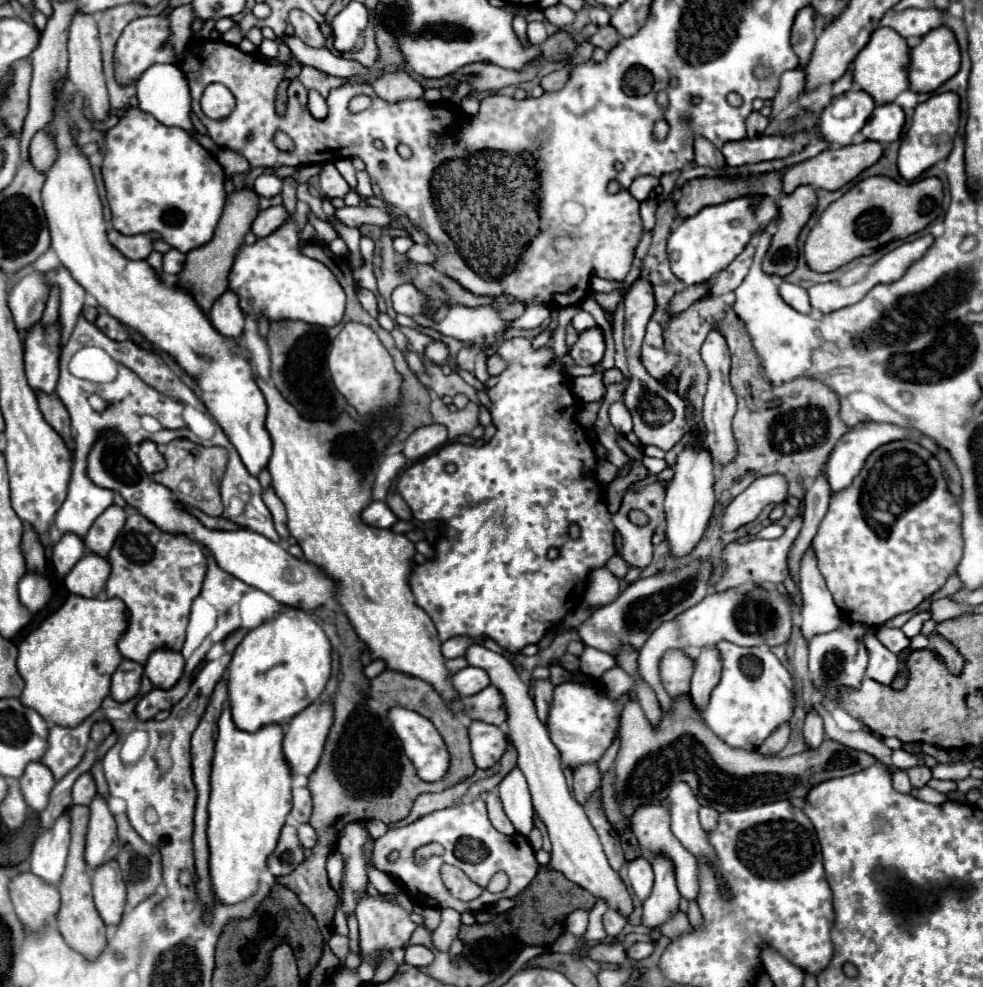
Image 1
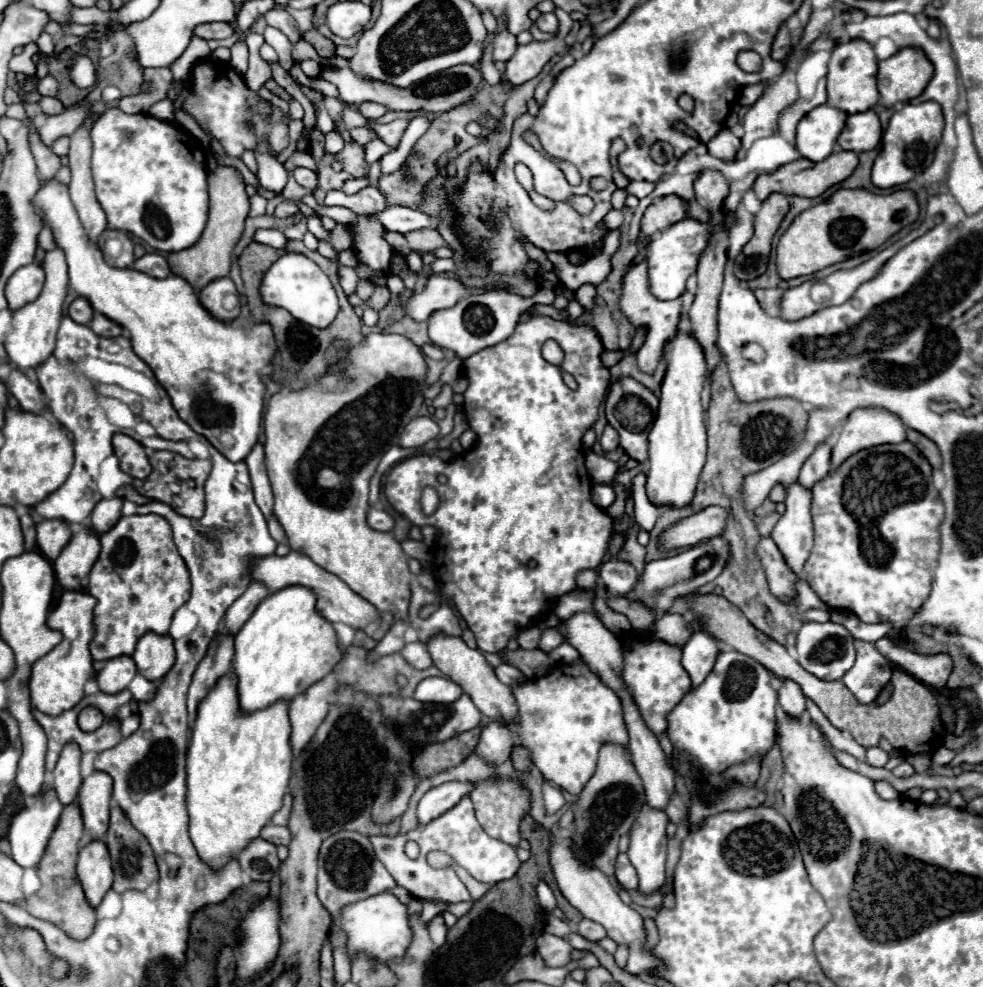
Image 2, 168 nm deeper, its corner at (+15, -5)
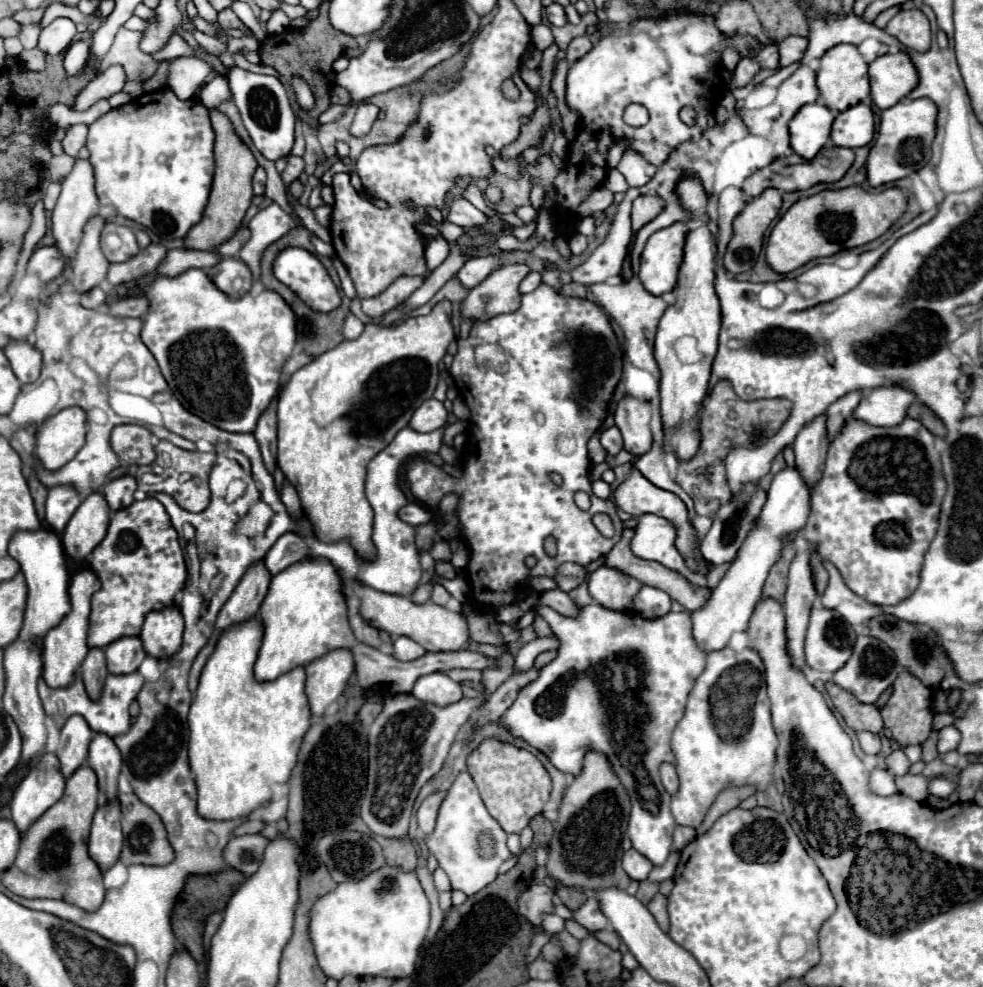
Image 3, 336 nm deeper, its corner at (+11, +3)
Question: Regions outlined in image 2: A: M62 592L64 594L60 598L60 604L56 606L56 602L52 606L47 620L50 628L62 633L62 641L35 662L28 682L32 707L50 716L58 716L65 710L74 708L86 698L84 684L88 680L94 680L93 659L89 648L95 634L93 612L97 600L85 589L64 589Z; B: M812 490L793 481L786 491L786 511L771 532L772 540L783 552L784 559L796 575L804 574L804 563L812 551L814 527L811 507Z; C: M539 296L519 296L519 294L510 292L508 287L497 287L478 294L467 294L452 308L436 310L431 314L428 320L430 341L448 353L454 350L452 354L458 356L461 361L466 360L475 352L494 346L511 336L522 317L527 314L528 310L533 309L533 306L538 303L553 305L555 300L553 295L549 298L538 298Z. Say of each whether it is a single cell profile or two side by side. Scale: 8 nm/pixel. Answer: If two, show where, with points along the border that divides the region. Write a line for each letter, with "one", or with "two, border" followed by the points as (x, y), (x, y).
A: one
B: one
C: one

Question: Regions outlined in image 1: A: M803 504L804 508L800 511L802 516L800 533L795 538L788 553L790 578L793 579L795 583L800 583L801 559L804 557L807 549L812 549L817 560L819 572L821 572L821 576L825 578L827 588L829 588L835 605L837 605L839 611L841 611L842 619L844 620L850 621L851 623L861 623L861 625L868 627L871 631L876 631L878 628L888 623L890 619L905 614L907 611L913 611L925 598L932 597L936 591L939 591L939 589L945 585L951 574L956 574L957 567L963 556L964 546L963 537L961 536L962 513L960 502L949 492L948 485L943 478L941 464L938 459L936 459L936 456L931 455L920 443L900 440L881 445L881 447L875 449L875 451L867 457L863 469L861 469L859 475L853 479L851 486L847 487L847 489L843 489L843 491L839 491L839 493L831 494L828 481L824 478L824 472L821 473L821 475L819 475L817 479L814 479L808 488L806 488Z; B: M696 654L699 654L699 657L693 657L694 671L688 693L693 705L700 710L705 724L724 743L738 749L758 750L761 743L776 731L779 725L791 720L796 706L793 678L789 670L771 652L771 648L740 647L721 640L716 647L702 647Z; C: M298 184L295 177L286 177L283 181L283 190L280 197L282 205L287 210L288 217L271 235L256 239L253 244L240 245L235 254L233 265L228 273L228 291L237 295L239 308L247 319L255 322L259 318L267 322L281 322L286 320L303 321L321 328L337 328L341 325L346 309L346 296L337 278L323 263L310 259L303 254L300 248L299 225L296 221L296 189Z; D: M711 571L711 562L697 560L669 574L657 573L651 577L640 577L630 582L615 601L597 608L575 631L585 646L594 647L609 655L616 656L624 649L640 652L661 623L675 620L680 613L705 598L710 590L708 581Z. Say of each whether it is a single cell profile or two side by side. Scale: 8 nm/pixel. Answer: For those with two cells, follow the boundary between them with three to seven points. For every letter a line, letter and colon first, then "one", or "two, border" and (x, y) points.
A: two, border (832, 494), (829, 497), (826, 512), (820, 520), (816, 533), (809, 545), (810, 547)
B: two, border (716, 647), (721, 673), (711, 690), (709, 702), (700, 710)
C: one
D: one

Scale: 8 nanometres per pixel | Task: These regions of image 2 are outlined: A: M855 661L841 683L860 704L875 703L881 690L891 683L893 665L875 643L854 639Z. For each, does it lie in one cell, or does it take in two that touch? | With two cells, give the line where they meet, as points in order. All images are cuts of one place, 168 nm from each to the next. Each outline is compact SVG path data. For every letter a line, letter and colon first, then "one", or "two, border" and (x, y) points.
A: one

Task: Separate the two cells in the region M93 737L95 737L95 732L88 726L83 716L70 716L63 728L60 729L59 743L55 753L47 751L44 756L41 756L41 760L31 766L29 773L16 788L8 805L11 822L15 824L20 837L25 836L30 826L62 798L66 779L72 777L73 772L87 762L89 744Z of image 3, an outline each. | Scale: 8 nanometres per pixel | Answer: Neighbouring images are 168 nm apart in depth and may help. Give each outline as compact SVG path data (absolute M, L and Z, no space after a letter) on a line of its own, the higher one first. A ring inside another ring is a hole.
M70 716L60 729L59 743L55 755L59 760L60 772L67 779L73 772L85 765L89 754L89 744L95 732L88 726L83 716Z
M47 751L41 760L31 766L29 773L22 779L18 788L16 788L13 798L9 801L9 811L11 822L15 824L20 833L20 837L25 836L28 829L46 810L50 809L53 804L56 804L65 792L66 779L60 772L59 760L55 753Z

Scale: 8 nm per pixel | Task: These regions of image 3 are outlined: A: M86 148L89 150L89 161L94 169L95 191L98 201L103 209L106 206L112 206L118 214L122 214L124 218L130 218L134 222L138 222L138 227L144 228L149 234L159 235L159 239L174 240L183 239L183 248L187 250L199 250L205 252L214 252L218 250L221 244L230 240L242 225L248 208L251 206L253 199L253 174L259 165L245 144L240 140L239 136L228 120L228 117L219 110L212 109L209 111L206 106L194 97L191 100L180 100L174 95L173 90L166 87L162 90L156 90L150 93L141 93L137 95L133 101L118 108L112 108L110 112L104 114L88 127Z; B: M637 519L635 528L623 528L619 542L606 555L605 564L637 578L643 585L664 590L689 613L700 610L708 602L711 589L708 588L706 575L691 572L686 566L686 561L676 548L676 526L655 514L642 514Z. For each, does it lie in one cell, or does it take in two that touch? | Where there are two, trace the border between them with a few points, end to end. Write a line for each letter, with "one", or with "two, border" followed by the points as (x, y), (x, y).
A: two, border (209, 111), (208, 117), (214, 135), (214, 170), (209, 196), (201, 218), (183, 239)
B: two, border (633, 529), (630, 548), (635, 555), (662, 563), (679, 571), (701, 587), (707, 587)

